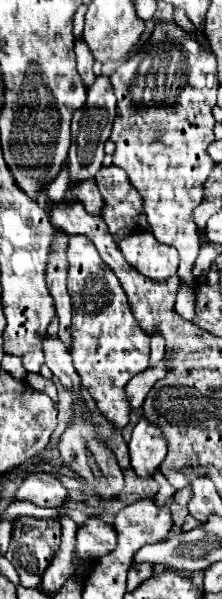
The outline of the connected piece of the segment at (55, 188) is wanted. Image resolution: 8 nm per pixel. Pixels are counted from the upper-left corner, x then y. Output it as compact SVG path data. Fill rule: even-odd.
M65 162L59 176L47 186L47 194L53 202L63 202L67 190L69 190L69 180L67 180L67 162Z

